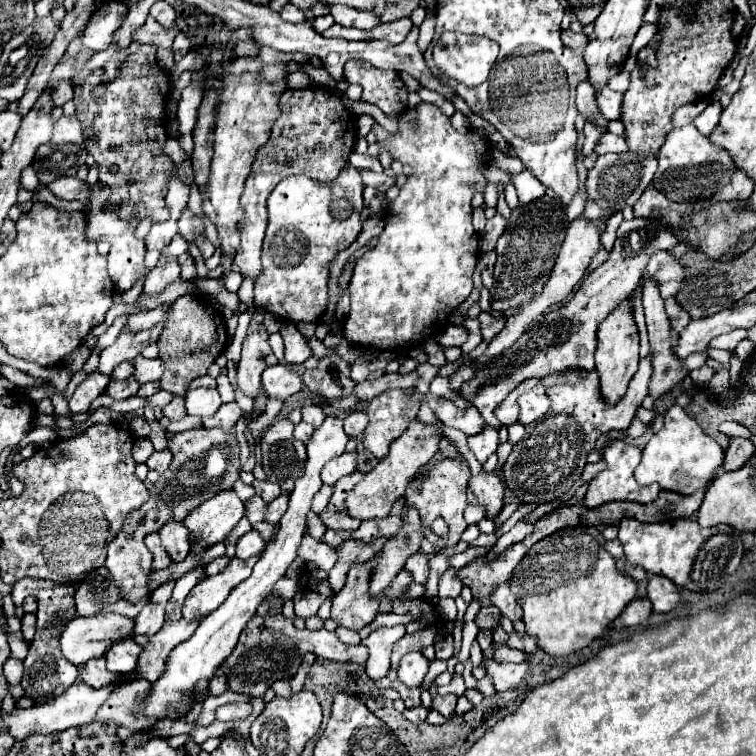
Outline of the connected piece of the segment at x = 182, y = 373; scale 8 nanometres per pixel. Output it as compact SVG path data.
M195 295L179 297L173 303L167 325L157 341L161 359L167 365L167 369L161 377L161 389L183 397L189 389L189 383L195 377L205 375L209 371L209 367L213 365L213 361L217 359L217 355L221 355L221 351L225 351L227 341L229 341L229 337L227 337L227 327L225 327L223 315L221 315L221 311L217 311L217 307L211 301L207 301L205 297L197 299Z

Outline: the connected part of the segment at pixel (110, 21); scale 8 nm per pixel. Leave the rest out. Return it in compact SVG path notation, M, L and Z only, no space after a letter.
M109 1L101 5L101 9L91 17L89 25L85 27L83 45L93 51L103 51L113 41L113 31L123 23L127 13L127 5L121 1Z

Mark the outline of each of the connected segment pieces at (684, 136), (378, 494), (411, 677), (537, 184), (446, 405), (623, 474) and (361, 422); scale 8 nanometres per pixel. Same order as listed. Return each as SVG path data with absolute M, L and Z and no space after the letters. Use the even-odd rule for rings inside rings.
M685 125L681 129L673 129L659 153L659 169L653 177L653 185L657 191L661 191L665 197L673 201L701 201L711 199L717 191L721 191L723 185L729 183L731 175L735 173L733 159L729 159L729 153L725 149L713 145L709 137L701 135L695 125Z
M413 419L407 427L407 431L395 439L391 443L391 449L389 449L389 455L385 459L381 459L375 469L371 473L365 475L365 479L361 483L355 485L355 489L349 493L347 497L347 511L351 517L355 519L377 519L377 517L387 517L393 503L397 499L401 499L405 495L405 489L407 485L415 479L417 471L429 463L429 459L433 459L433 455L439 451L439 441L441 441L441 423L435 423L435 425L427 425L427 423L421 423L419 419Z
M407 653L401 659L397 675L399 675L399 681L405 683L407 687L419 687L427 669L429 669L429 661L421 653Z
M527 169L517 175L511 175L511 181L517 189L521 205L527 205L529 201L535 201L545 195L545 185L541 185L541 181L537 181L535 175L531 175Z
M433 395L427 397L429 399L429 407L433 409L433 413L447 425L447 427L455 427L467 435L477 435L483 431L485 427L485 419L481 417L481 413L477 411L477 407L469 405L467 409L457 409L449 399L437 399Z
M613 441L607 449L605 449L605 471L601 471L595 479L589 481L589 489L585 493L583 505L589 509L595 509L603 503L611 503L611 501L637 501L637 503L651 503L657 499L657 493L661 491L659 485L649 485L649 487L641 487L637 485L633 471L641 461L641 449L635 445L629 445L625 441Z
M353 411L353 413L349 413L349 417L345 419L345 433L349 435L349 437L359 437L363 431L365 431L365 427L367 427L367 415L363 413L363 411Z

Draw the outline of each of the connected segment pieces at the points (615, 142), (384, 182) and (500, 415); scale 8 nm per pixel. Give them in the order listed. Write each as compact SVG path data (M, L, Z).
M605 133L597 147L595 147L595 153L597 155L605 155L605 153L625 153L627 151L627 143L623 137L619 135L613 135L613 133Z
M361 171L363 183L379 189L379 193L385 193L389 187L395 185L395 177L387 177L385 173L371 173L371 171Z
M515 393L507 395L507 399L505 399L501 405L497 405L495 415L497 415L497 419L499 419L505 427L507 427L507 425L513 425L513 423L517 421L517 417L519 417L519 405L517 405Z

